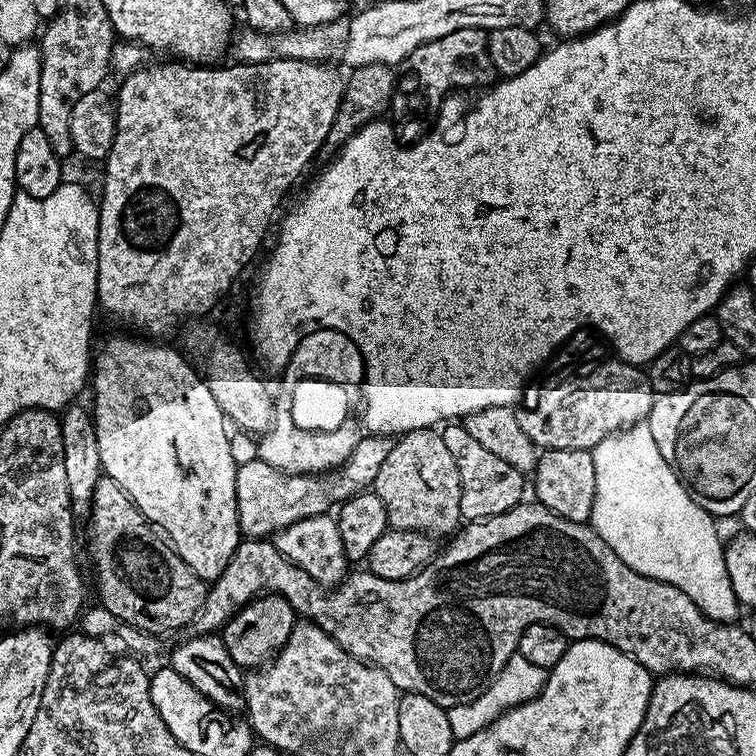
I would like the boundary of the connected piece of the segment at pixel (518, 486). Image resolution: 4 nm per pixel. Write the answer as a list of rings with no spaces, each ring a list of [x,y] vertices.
[[[445,423],[442,435],[446,442],[446,450],[450,450],[450,455],[454,457],[454,466],[458,466],[458,478],[462,490],[460,514],[465,521],[488,520],[492,516],[510,510],[525,499],[525,473],[510,466],[510,462],[496,457],[492,451],[485,450],[472,435],[466,434],[463,423]]]

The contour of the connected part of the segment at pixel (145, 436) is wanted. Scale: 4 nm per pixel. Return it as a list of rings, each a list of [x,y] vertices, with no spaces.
[[[112,336],[99,348],[94,356],[94,375],[90,380],[90,388],[96,391],[96,408],[94,407],[94,419],[96,422],[96,433],[98,434],[98,458],[103,475],[109,476],[138,506],[138,510],[148,520],[149,524],[155,526],[166,537],[172,549],[206,582],[215,582],[226,570],[226,562],[234,558],[234,550],[240,545],[242,533],[238,522],[238,506],[236,505],[236,465],[232,456],[232,440],[228,436],[229,425],[226,423],[224,412],[214,402],[214,394],[210,394],[210,386],[204,381],[203,376],[190,363],[189,357],[179,347],[171,348],[164,342],[153,342],[148,338],[136,338],[131,340],[128,336]]]

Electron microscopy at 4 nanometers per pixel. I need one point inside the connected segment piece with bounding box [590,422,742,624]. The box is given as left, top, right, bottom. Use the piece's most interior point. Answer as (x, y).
(642, 510)

